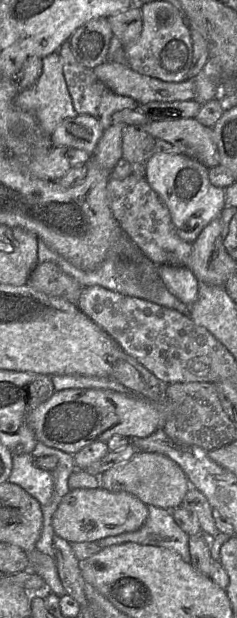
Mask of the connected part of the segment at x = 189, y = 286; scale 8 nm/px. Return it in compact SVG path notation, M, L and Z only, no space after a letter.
M162 264L158 273L171 294L191 306L197 299L199 281L188 266Z

